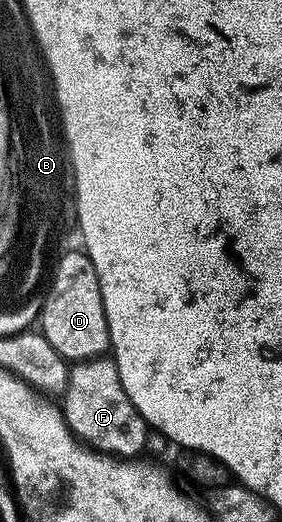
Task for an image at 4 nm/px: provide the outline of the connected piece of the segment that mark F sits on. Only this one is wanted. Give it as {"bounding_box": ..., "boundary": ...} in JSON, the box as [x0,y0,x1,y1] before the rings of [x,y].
{"bounding_box":[60,358,148,460],"boundary":[[[101,358],[73,363],[69,367],[65,386],[66,399],[60,402],[60,409],[79,442],[123,460],[141,455],[138,453],[146,446],[148,427],[140,412],[136,412],[132,400],[128,400],[128,392],[124,392],[120,384],[113,361]]]}

